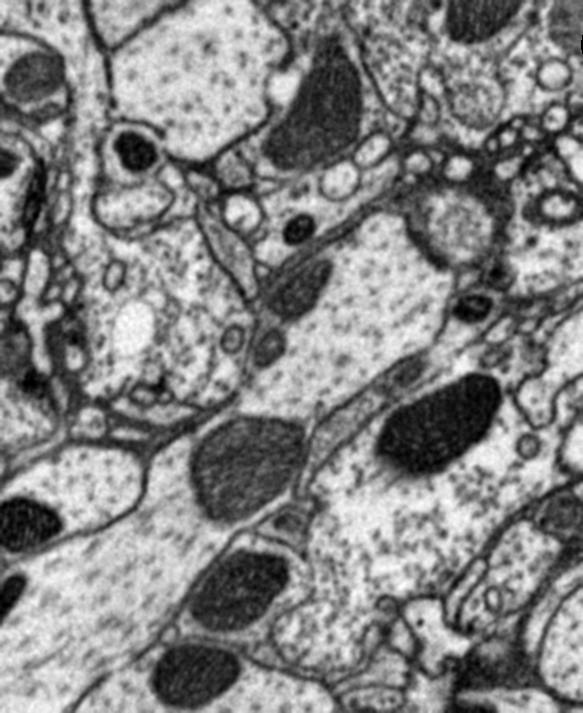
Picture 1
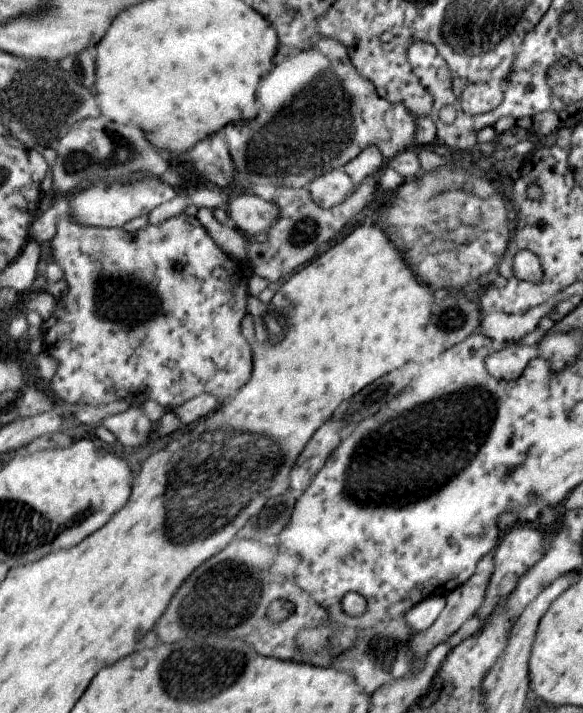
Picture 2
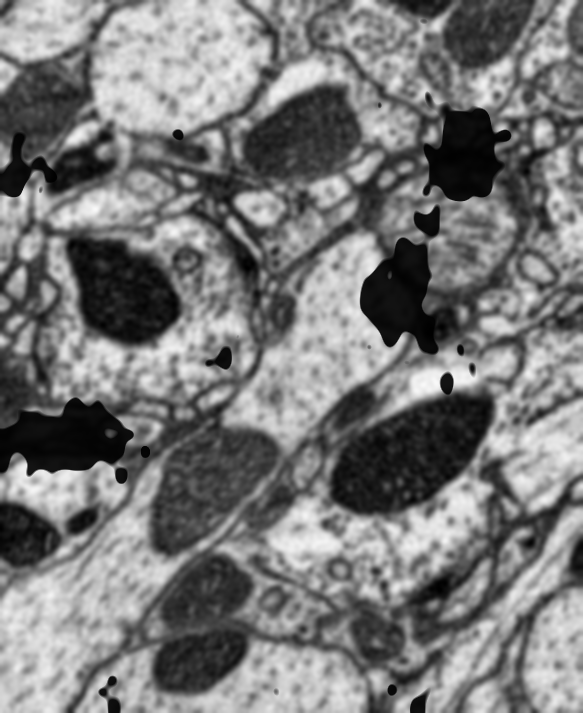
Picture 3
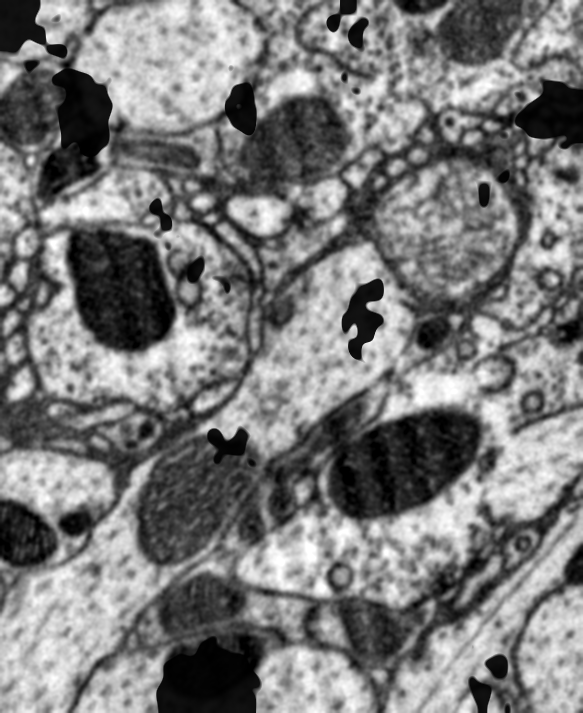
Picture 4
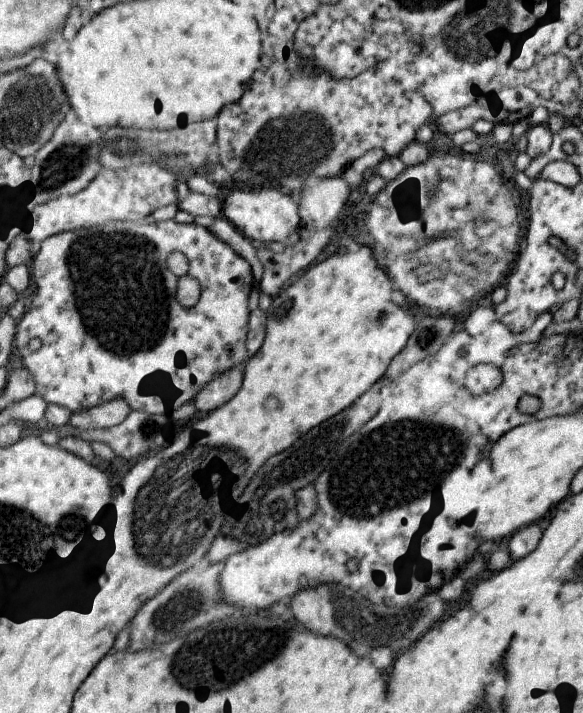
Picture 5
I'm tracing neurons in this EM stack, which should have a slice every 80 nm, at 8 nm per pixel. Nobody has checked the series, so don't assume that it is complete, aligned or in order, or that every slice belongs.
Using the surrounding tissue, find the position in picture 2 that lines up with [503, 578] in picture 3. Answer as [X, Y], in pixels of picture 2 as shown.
[506, 575]

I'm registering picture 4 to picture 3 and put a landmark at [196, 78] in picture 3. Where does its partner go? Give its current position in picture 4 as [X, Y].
[196, 80]

